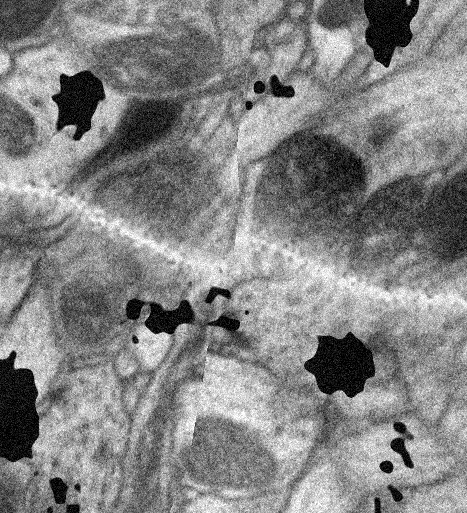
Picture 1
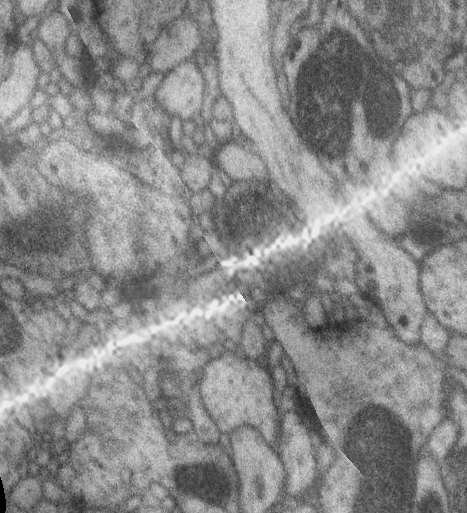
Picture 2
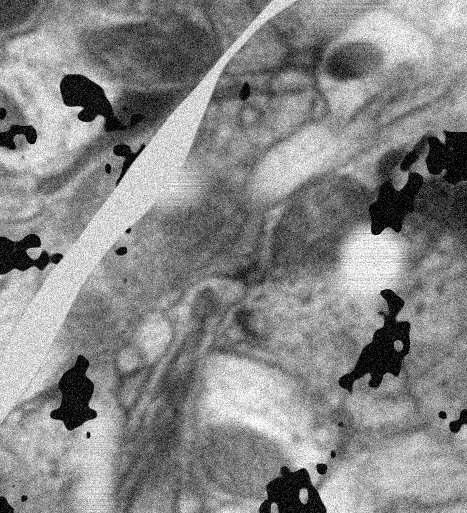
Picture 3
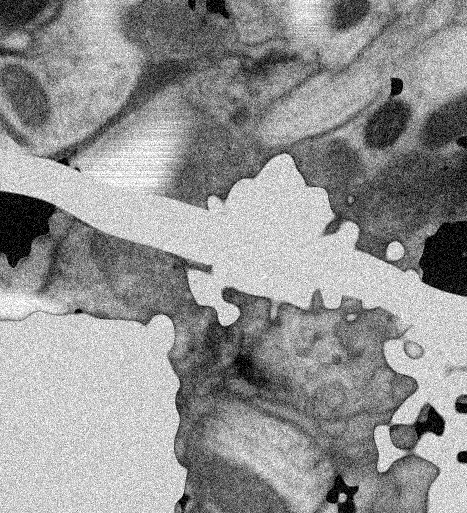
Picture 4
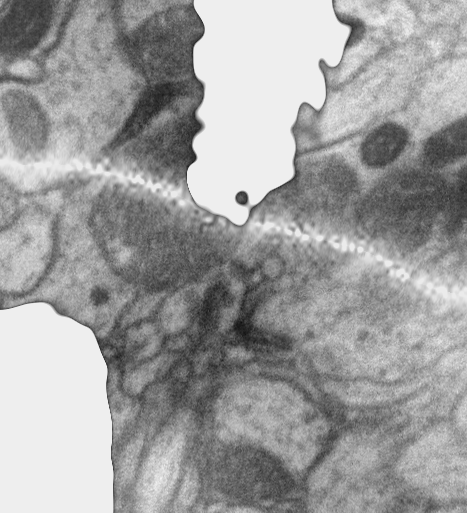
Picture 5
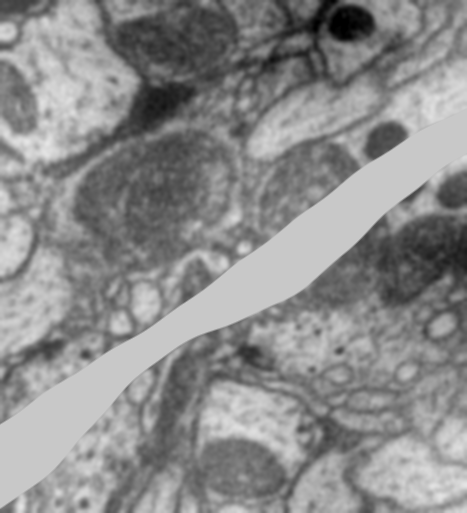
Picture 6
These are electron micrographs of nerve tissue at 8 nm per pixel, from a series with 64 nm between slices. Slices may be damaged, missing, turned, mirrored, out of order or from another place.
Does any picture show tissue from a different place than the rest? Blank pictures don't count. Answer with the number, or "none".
2

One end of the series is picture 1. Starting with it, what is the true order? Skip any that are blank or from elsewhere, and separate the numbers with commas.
1, 3, 6, 4, 5

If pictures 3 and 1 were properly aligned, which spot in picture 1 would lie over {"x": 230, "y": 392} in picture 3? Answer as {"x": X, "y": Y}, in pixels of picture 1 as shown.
{"x": 214, "y": 389}

